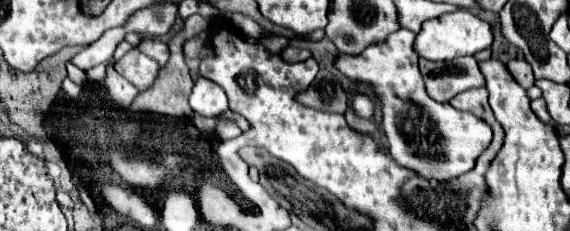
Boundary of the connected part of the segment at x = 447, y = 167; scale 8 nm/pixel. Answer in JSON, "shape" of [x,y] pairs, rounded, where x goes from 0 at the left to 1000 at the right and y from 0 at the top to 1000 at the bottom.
{"shape":[[[700,126],[675,177],[647,195],[630,238],[595,229],[584,281],[616,351],[644,359],[668,437],[668,558],[679,593],[679,645],[689,697],[711,732],[725,732],[735,766],[788,784],[833,723],[837,680],[861,610],[861,558],[830,489],[802,481],[788,446],[760,437],[749,411],[735,316],[735,247],[725,229],[725,160],[728,143]]]}

